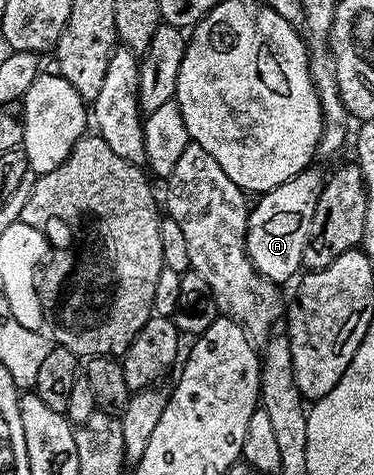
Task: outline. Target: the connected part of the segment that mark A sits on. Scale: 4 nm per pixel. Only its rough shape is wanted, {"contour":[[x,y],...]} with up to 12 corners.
{"contour":[[310,168],[252,203],[245,247],[264,278],[285,284],[323,174]]}

